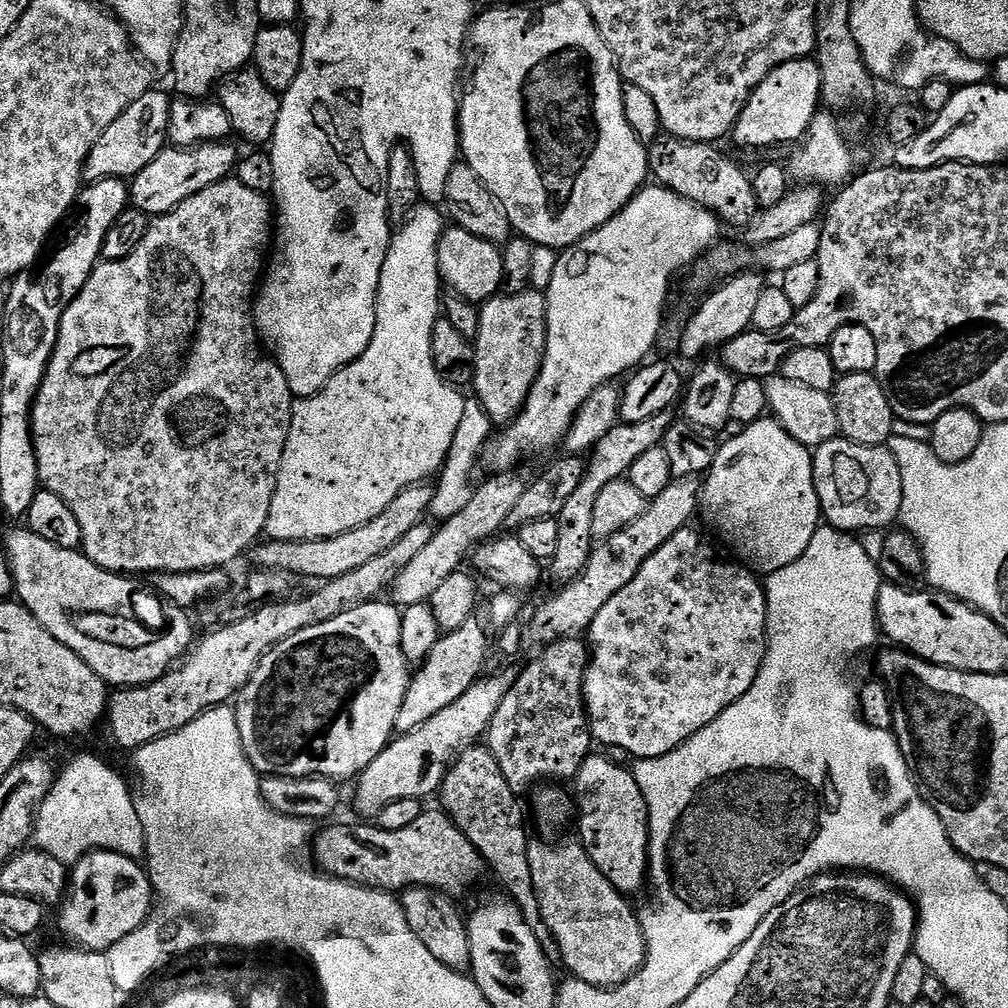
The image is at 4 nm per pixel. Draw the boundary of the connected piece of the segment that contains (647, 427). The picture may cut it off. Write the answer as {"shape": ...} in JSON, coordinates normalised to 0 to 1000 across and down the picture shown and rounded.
{"shape":[[[666,408],[655,409],[649,415],[641,415],[641,419],[632,421],[612,420],[611,424],[601,431],[591,439],[591,443],[586,445],[581,456],[581,467],[577,478],[574,479],[573,486],[562,497],[562,502],[558,502],[558,510],[554,516],[554,546],[550,554],[546,557],[549,571],[556,576],[557,580],[563,581],[575,571],[583,560],[583,555],[587,550],[589,537],[589,501],[593,498],[593,490],[605,482],[605,478],[617,476],[622,473],[625,462],[629,462],[629,457],[635,450],[641,450],[641,446],[654,444],[658,441],[659,432],[669,420]]]}

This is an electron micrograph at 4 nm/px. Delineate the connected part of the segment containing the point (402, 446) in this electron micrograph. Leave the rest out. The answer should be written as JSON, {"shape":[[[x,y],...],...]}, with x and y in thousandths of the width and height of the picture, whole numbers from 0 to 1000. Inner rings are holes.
{"shape":[[[421,200],[408,209],[408,212],[400,219],[399,225],[401,227],[394,234],[392,231],[388,235],[383,260],[379,264],[379,276],[375,284],[377,295],[373,297],[373,322],[367,343],[354,357],[347,359],[339,367],[335,367],[331,371],[331,375],[327,375],[327,379],[323,379],[323,383],[318,389],[295,396],[290,402],[288,435],[284,435],[284,446],[280,450],[280,462],[276,466],[276,482],[272,486],[272,494],[268,498],[268,514],[262,523],[266,536],[322,536],[323,534],[331,534],[343,526],[363,522],[363,518],[367,518],[367,514],[375,514],[375,510],[379,510],[379,506],[383,506],[383,502],[387,502],[387,498],[391,498],[391,494],[395,494],[395,490],[399,490],[401,486],[412,480],[428,477],[430,475],[428,472],[439,460],[440,465],[437,468],[437,477],[432,477],[431,480],[428,515],[433,518],[439,518],[450,514],[450,510],[457,508],[461,504],[462,498],[466,498],[470,487],[468,471],[471,470],[472,463],[476,460],[476,452],[478,456],[486,438],[489,436],[490,422],[476,400],[467,399],[468,401],[464,401],[460,405],[460,397],[456,394],[459,393],[457,386],[443,381],[431,363],[429,328],[433,318],[438,313],[438,279],[435,264],[435,242],[440,232],[442,214],[436,205]]]}

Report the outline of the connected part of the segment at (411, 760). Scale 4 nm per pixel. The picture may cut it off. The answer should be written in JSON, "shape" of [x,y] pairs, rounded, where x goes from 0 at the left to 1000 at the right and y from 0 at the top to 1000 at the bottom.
{"shape":[[[502,663],[494,669],[481,670],[472,676],[470,681],[462,685],[462,688],[454,692],[454,695],[448,696],[441,704],[437,704],[435,708],[427,712],[426,716],[421,717],[413,725],[400,727],[386,735],[379,748],[375,748],[375,751],[371,752],[371,756],[367,760],[363,760],[363,764],[358,766],[355,771],[353,776],[355,777],[353,780],[353,806],[357,810],[354,811],[371,812],[387,795],[419,794],[422,793],[421,790],[427,790],[430,787],[432,789],[438,783],[440,771],[453,748],[479,733],[492,704],[500,694],[500,690],[511,679],[513,670],[512,663]]]}

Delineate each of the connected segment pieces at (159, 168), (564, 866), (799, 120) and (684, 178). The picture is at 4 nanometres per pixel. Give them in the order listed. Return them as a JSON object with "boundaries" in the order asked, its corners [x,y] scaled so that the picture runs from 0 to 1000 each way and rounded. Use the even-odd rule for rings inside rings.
{"boundaries":[[[[229,142],[198,143],[195,147],[177,147],[168,145],[129,179],[129,202],[138,210],[144,210],[148,216],[164,214],[172,210],[185,196],[192,196],[200,188],[212,185],[218,179],[225,179],[231,174],[236,162],[236,154],[229,147]]],[[[529,832],[525,839],[526,862],[529,864],[530,883],[533,885],[538,911],[546,919],[546,927],[554,935],[560,950],[559,959],[564,960],[570,971],[588,976],[591,980],[612,980],[621,975],[639,956],[643,943],[632,902],[623,898],[624,890],[605,876],[594,859],[583,850],[578,836],[543,837]]],[[[809,59],[785,60],[774,63],[747,89],[742,104],[724,132],[725,138],[730,138],[738,147],[766,147],[769,143],[789,144],[801,136],[802,126],[814,110],[816,93],[817,68]]],[[[656,137],[643,147],[643,170],[652,184],[672,190],[677,196],[704,208],[719,223],[727,222],[731,228],[737,228],[749,218],[752,211],[743,172],[738,172],[726,159],[714,159],[707,167],[702,167],[706,150],[700,143]]]]}

